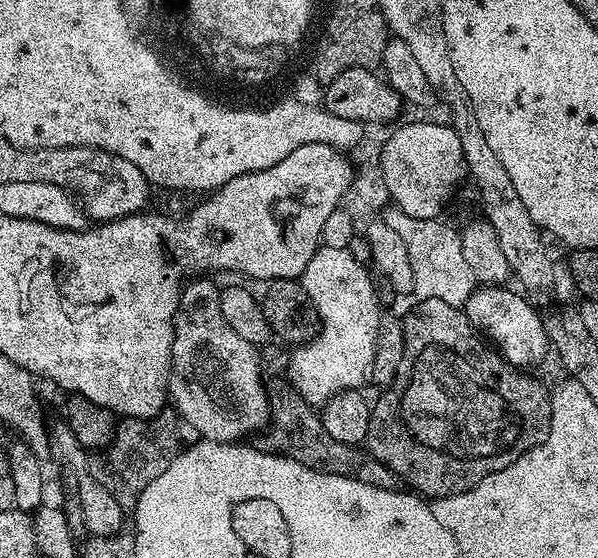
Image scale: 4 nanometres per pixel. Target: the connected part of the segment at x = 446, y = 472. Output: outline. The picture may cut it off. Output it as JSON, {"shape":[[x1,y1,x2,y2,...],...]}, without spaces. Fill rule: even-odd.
{"shape":[[426,297,416,303,409,314,404,314,403,359,393,376,393,384,377,402,372,402,364,444,368,453,391,467,410,490,436,499,475,487,487,475,503,471,519,455,543,443,551,427,553,402,548,388,545,390,535,378,528,377,525,374,528,372,510,365,496,348,482,340,461,309]]}

